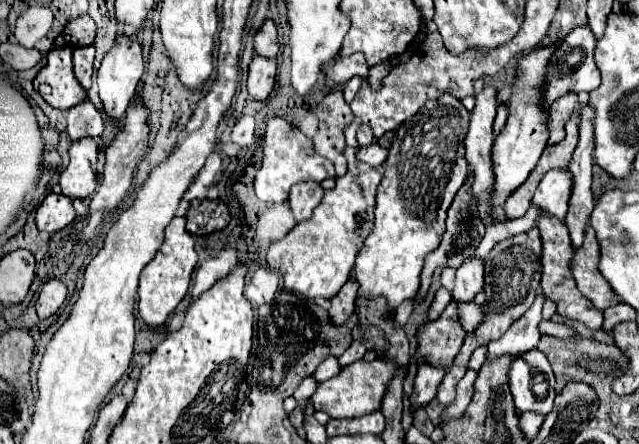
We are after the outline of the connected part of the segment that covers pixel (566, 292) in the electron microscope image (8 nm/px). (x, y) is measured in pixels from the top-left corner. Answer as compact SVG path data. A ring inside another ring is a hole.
M541 212L537 228L541 232L541 242L543 242L543 254L541 254L543 278L541 278L541 288L543 288L545 298L549 298L549 300L553 300L557 304L557 312L561 316L575 318L575 320L583 322L585 326L589 326L593 330L599 330L599 326L603 324L603 312L595 310L595 306L577 290L575 280L571 276L571 270L569 270L569 260L573 256L573 246L571 246L571 240L569 240L567 226L561 220L555 220L553 216L547 216L545 212Z

